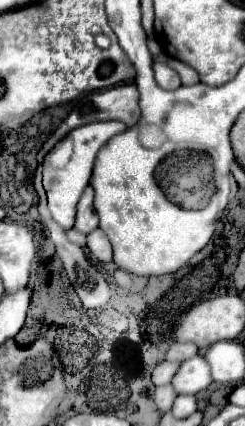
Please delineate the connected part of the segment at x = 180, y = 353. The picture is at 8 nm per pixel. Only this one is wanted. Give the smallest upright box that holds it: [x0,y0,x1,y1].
[166,343,198,361]

